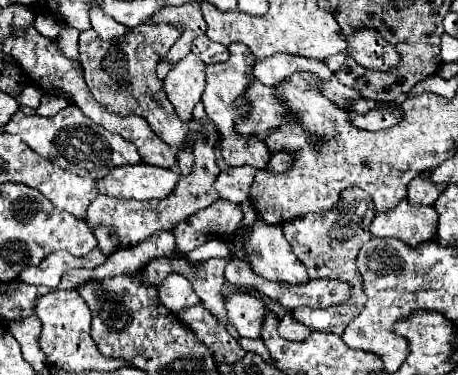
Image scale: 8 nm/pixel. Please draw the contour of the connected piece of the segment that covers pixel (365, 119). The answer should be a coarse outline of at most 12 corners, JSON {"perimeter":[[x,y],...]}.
{"perimeter":[[405,94],[396,99],[396,110],[376,110],[350,116],[364,130],[382,130],[398,124]]}

